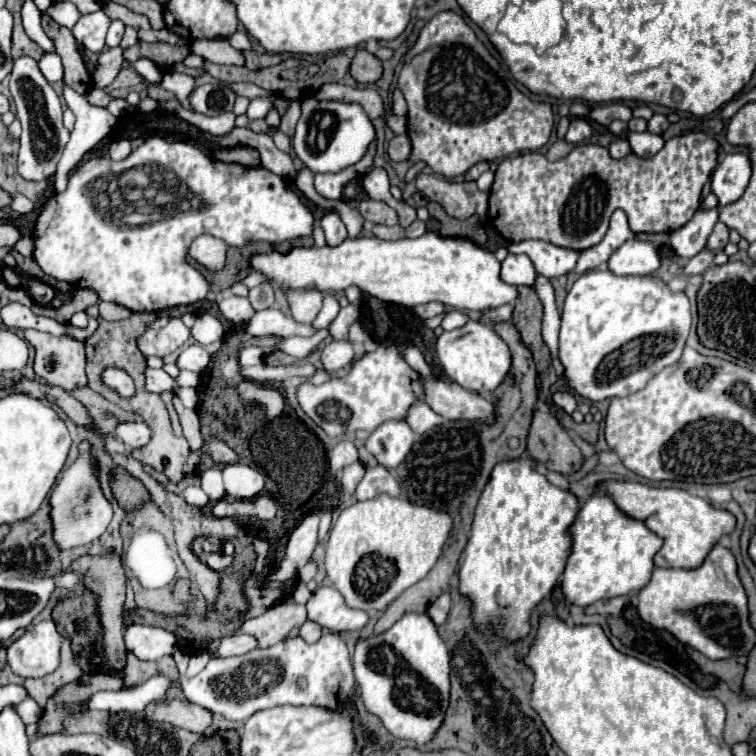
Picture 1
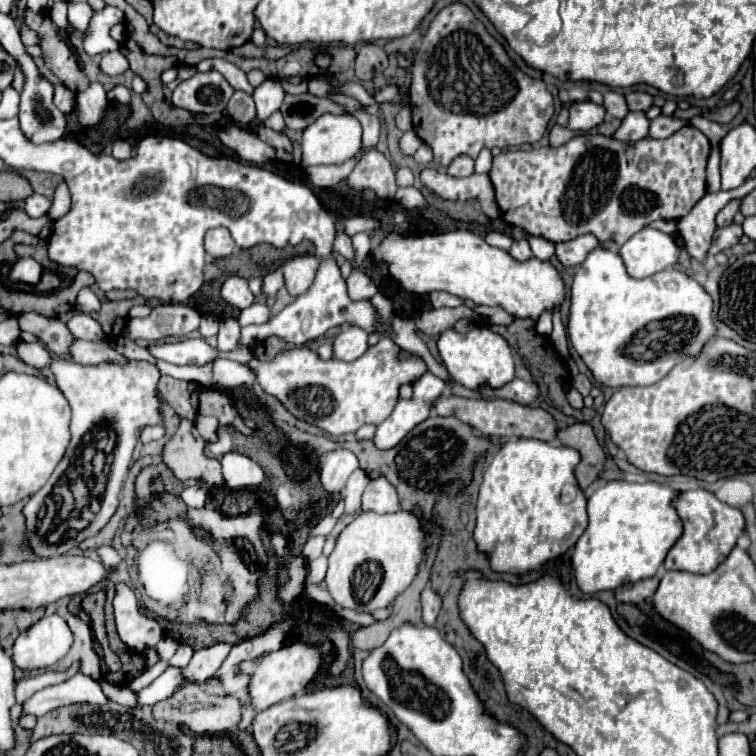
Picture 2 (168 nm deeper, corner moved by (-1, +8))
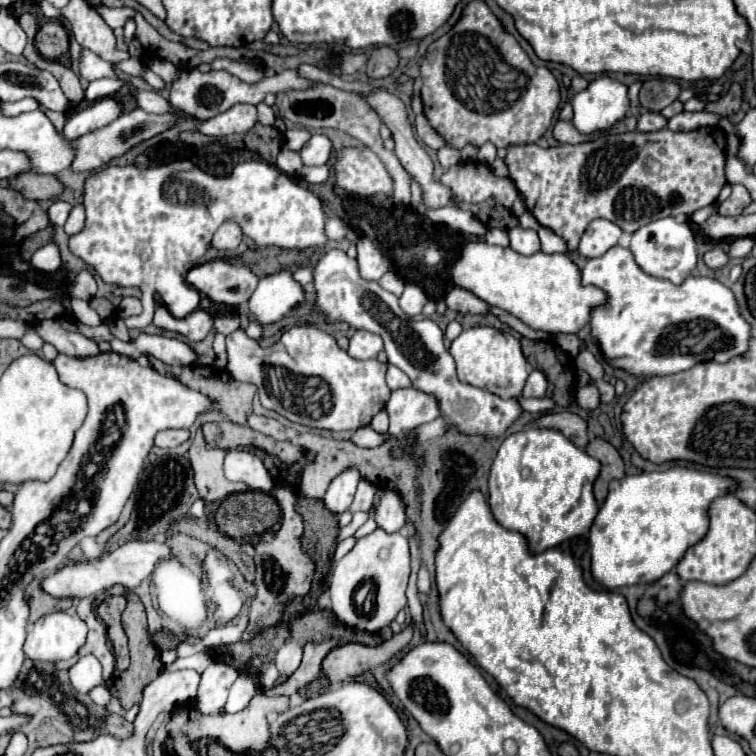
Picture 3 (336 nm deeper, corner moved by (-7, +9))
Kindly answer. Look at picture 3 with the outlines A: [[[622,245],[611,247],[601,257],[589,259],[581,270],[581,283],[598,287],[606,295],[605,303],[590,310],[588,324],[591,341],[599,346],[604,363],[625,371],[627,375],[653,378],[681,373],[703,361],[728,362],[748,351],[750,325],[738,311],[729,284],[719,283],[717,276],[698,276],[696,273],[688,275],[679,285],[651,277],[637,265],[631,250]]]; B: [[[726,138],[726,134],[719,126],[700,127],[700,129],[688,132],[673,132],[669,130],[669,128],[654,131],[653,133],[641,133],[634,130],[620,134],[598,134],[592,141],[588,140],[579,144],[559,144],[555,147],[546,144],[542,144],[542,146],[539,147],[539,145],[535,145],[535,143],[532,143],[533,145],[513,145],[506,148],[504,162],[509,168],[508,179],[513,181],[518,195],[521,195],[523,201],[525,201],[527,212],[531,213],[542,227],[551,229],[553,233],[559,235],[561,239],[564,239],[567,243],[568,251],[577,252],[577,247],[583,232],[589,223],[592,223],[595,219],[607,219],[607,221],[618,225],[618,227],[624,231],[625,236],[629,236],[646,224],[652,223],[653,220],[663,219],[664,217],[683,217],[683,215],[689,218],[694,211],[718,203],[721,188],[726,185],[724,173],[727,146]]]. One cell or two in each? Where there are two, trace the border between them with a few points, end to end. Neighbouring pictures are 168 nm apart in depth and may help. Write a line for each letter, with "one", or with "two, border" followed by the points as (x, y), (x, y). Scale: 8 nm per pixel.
A: one
B: one

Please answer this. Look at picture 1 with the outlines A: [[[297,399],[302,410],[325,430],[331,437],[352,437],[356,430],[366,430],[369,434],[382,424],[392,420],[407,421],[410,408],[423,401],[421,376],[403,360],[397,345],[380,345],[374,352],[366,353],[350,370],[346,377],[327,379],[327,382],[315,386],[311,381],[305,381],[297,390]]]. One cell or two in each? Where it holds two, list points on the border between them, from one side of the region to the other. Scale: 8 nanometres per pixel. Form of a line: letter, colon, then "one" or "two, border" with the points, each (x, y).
A: one

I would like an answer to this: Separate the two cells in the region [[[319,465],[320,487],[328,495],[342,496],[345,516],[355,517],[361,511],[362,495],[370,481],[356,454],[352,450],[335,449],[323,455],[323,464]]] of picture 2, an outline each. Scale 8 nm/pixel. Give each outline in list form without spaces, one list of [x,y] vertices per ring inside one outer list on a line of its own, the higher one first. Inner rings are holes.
[[[335,449],[323,455],[323,464],[319,462],[320,487],[328,495],[341,496],[346,488],[347,479],[360,467],[360,462],[352,450]]]
[[[360,467],[347,479],[346,488],[341,493],[345,501],[345,516],[352,518],[361,511],[362,495],[369,481],[369,476]]]

